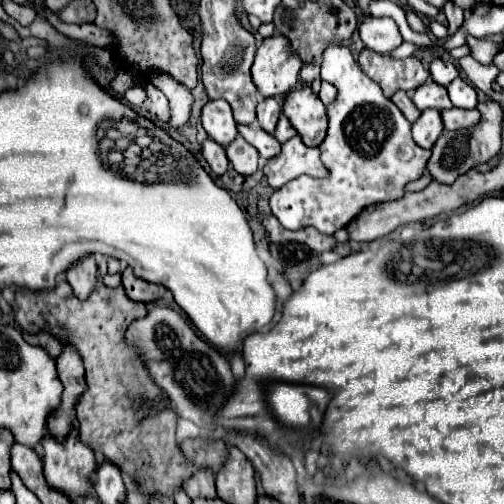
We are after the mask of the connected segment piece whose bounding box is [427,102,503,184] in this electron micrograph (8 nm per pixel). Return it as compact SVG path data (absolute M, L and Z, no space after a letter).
M479 102L477 110L481 112L481 120L477 126L465 130L465 132L449 132L445 130L439 140L435 142L431 150L431 158L427 164L427 172L433 176L433 180L443 184L453 184L457 176L463 172L469 172L477 164L485 164L489 158L493 158L501 148L501 132L503 132L503 110L497 102Z

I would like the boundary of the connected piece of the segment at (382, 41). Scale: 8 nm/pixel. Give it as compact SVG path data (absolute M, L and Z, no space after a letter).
M363 16L361 24L359 24L359 36L361 36L363 44L375 52L389 52L403 42L395 20L391 20L387 16L383 16L383 18Z

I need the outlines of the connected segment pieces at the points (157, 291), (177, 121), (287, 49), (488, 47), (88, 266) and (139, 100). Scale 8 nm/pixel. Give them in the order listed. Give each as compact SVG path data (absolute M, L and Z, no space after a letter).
M125 268L123 272L123 288L127 292L127 296L135 302L155 302L159 298L163 298L163 294L167 292L167 288L159 286L159 284L151 284L151 282L145 282L143 278L135 276L131 272L131 268Z
M159 72L151 76L151 84L157 86L169 100L169 122L167 122L169 128L181 128L191 114L191 104L193 104L191 90L175 82L171 76Z
M271 36L257 48L251 74L259 94L267 98L287 94L297 84L301 66L303 62L295 56L289 40L285 36Z
M472 36L466 37L466 43L471 49L471 55L483 65L491 64L495 53L500 51L499 44Z
M85 256L83 260L77 260L65 272L65 280L71 284L71 288L79 300L85 300L91 294L97 278L99 278L99 274L97 274L97 264L95 264L93 256Z
M127 88L127 92L123 94L123 98L125 98L125 102L131 106L131 108L139 108L141 104L143 104L143 100L145 100L145 90L143 88Z

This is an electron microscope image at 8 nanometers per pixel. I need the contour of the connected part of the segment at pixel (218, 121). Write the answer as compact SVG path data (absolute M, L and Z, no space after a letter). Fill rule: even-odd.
M209 100L201 110L201 122L209 138L217 144L231 144L237 136L237 124L231 114L231 106L225 100Z

